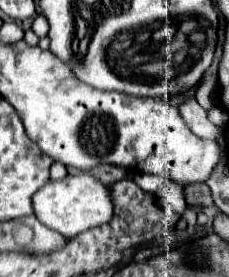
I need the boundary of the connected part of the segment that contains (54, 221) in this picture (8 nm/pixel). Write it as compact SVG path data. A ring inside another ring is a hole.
M80 172L76 176L66 176L64 180L58 182L48 182L44 188L40 188L34 194L34 210L36 218L46 224L52 230L62 232L68 238L78 236L80 232L86 232L94 226L102 226L110 222L112 212L114 212L114 202L110 188L104 186L96 176L88 172Z

